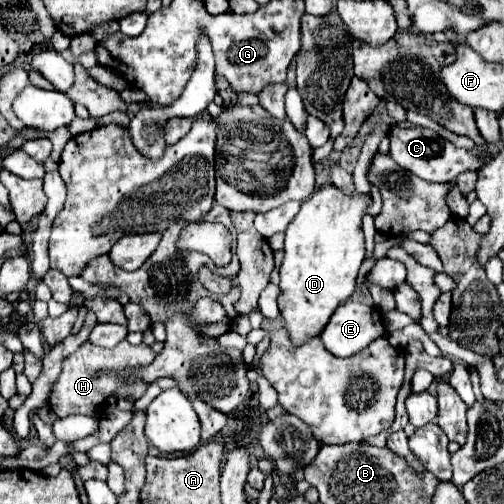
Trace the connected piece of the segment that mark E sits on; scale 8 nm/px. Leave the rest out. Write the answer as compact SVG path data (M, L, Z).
M346 300L334 310L320 338L330 354L336 358L348 358L384 334L386 330L382 326L382 314L378 308L370 308L356 300Z

